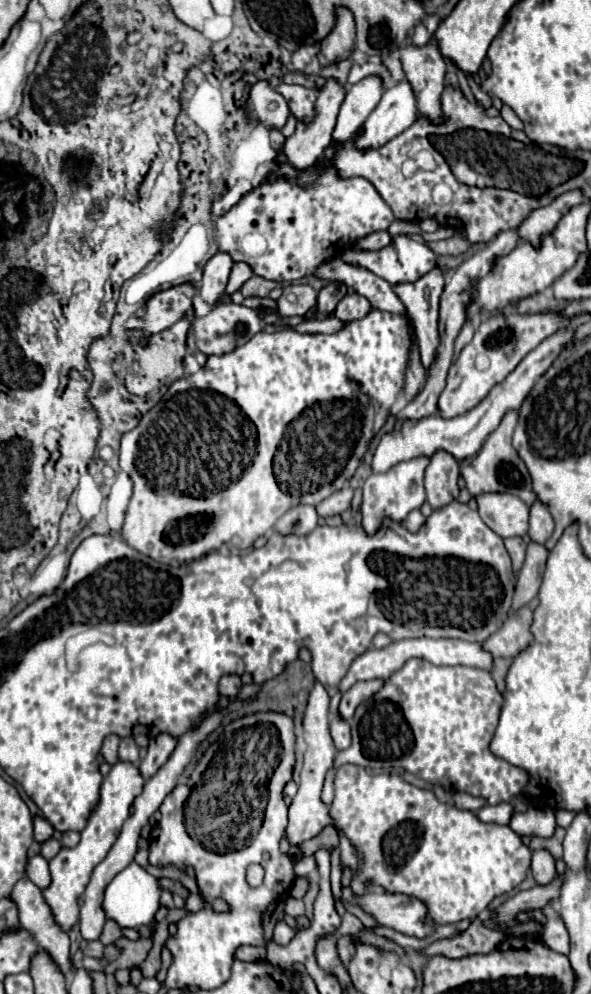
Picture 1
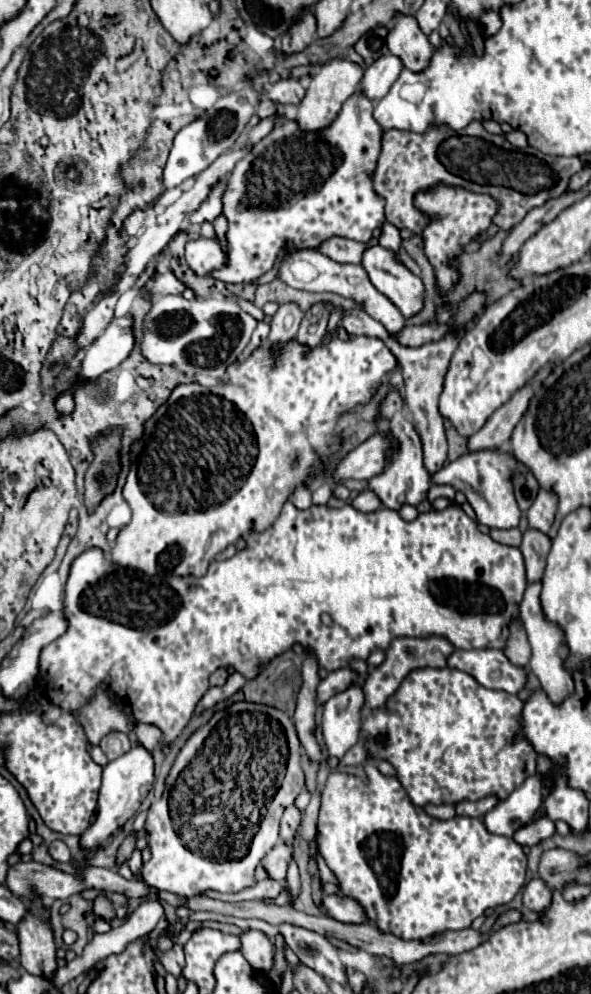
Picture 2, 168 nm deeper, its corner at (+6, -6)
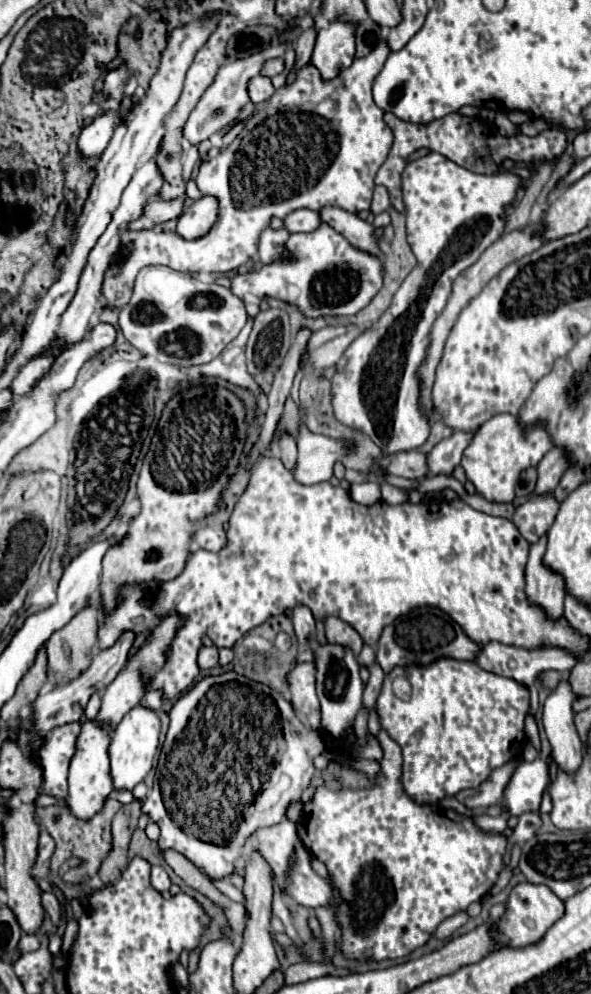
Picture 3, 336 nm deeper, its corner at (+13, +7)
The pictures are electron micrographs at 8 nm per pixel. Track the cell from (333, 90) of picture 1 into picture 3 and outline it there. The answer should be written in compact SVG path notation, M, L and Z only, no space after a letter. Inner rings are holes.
M331 21L329 27L321 29L317 35L313 65L323 73L323 77L337 77L339 71L347 69L355 59L355 23Z

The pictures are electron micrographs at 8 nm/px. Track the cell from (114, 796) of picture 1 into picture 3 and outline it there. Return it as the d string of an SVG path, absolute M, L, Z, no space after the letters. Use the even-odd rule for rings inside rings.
M137 705L127 713L127 717L123 717L123 721L117 725L113 733L113 741L109 747L111 777L115 789L133 789L137 783L145 779L145 775L153 765L153 757L159 745L159 731L161 731L161 721L157 713L149 707Z

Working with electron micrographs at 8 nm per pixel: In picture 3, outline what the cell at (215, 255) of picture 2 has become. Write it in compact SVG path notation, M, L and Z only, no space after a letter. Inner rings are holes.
M203 195L201 199L193 201L193 205L181 213L177 233L187 239L203 237L203 233L207 233L207 229L211 229L211 225L217 221L217 205L219 201L213 195Z

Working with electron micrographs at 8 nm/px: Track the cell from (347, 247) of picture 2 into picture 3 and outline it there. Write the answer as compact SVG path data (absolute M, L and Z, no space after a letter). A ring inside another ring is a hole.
M295 209L291 211L285 219L283 219L285 227L289 233L305 233L305 231L313 231L319 227L321 219L317 211L311 209Z

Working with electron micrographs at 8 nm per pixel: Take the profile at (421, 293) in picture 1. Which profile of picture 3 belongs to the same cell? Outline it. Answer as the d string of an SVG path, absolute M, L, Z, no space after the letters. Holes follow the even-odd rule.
M323 207L319 211L321 219L331 225L335 231L339 231L343 237L347 237L347 241L351 241L351 245L355 245L357 249L363 249L367 253L375 253L379 255L381 249L377 245L377 237L375 237L375 227L369 225L367 221L359 219L355 213L347 213L343 209L335 209L335 207Z

